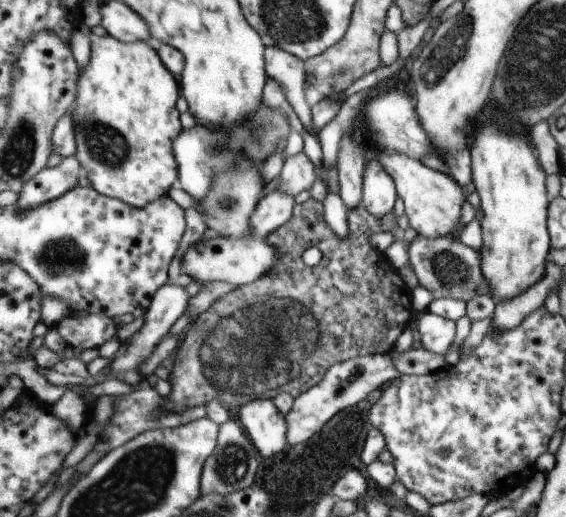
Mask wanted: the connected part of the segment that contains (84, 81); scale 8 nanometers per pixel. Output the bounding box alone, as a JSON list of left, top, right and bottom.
[71,34,182,208]

